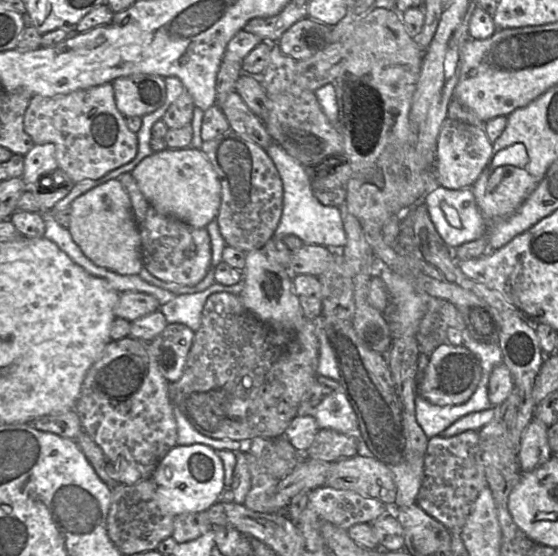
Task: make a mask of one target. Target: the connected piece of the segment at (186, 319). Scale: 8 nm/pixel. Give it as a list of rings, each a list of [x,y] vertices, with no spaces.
[[[244,280],[232,286],[214,283],[202,292],[182,294],[160,307],[168,324],[183,324],[194,333],[200,328],[201,313],[208,297],[215,293],[239,295],[244,289]]]

